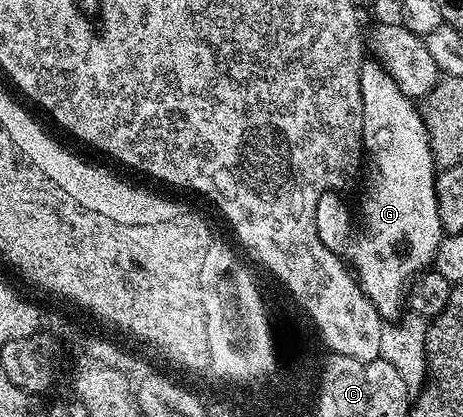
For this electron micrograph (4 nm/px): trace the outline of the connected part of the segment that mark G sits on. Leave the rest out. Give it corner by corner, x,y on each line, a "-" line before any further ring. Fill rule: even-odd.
364,59
361,66
361,102
363,103
363,150
365,176
367,172
367,197
363,200
363,229
354,236
351,233
351,212
343,205
342,195
334,191
317,198
317,234
321,242
341,258
349,259
355,279
361,290
373,302
380,316
395,318
404,311
405,293
412,280
432,267
439,243
445,238
441,218
437,214
435,178
437,165
419,109
401,90
393,78
374,59

